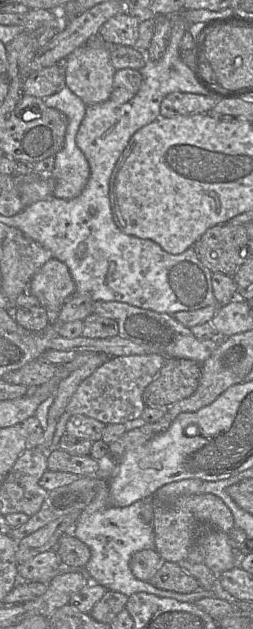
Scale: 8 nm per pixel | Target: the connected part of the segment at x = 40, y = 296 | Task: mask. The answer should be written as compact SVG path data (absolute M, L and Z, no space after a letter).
M51 258L33 276L28 291L39 300L40 306L45 308L52 318L56 316L66 301L76 293L76 286L66 264Z

